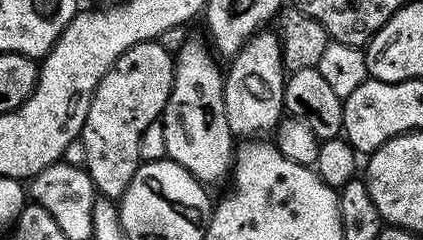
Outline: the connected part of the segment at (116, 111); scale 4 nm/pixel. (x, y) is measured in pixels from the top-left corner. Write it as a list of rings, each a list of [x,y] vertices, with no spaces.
[[[160,41],[140,42],[127,48],[127,52],[123,52],[123,56],[119,56],[115,64],[111,64],[103,80],[99,80],[91,96],[91,108],[87,112],[87,120],[81,129],[80,138],[83,140],[84,147],[87,148],[84,169],[89,171],[93,186],[100,197],[119,200],[127,184],[131,184],[135,172],[140,168],[143,132],[147,132],[150,124],[158,121],[165,113],[165,105],[173,87],[174,65],[174,55],[167,48],[163,48]]]

